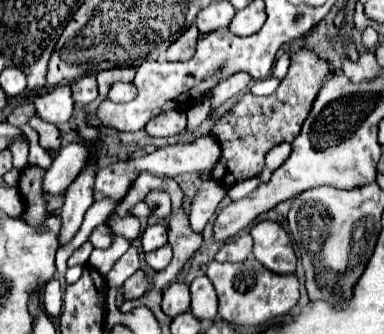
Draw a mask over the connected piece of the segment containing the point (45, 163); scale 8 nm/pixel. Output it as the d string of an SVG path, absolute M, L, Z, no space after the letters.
M29 124L22 125L20 129L30 143L28 164L47 170L53 162L53 157L40 146L38 133Z

